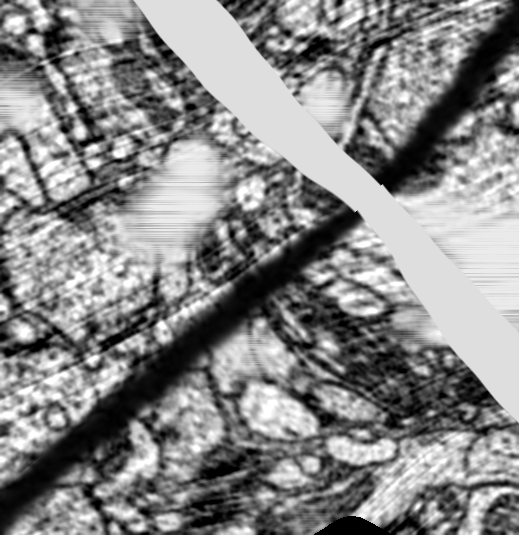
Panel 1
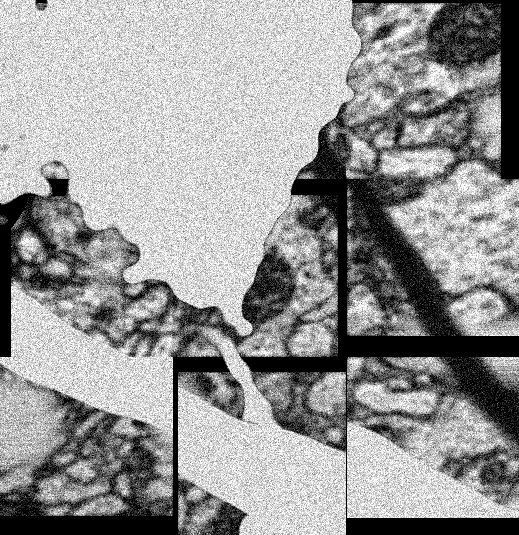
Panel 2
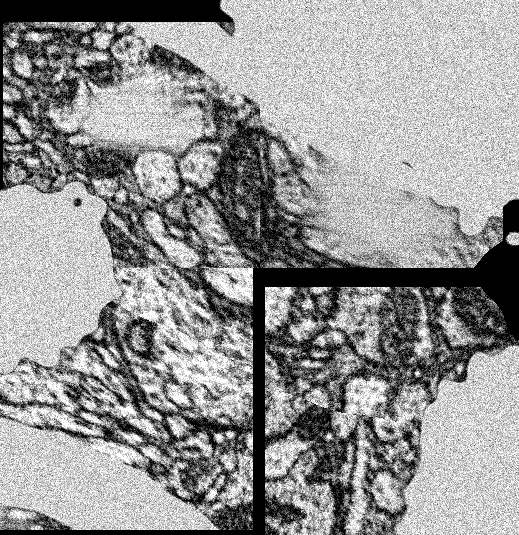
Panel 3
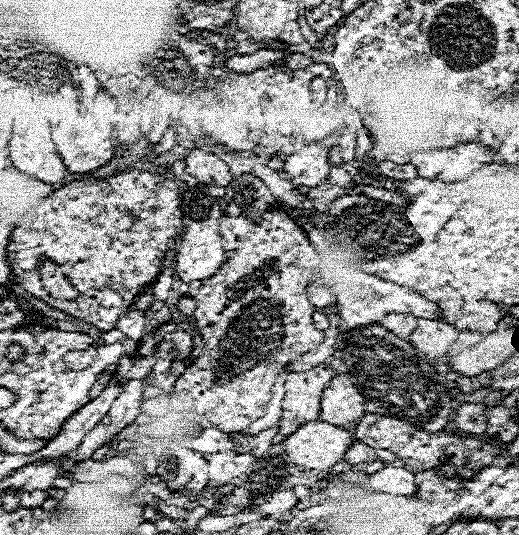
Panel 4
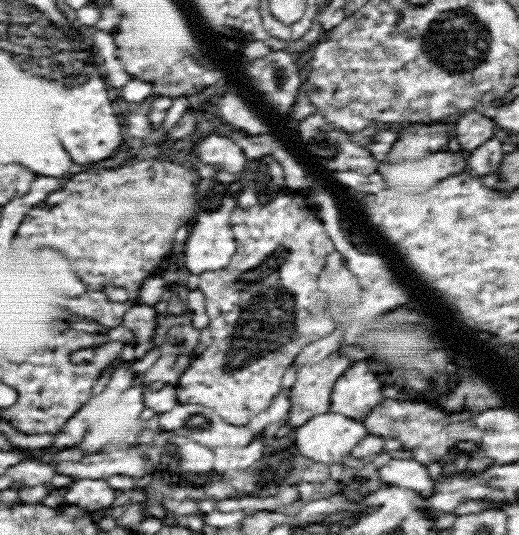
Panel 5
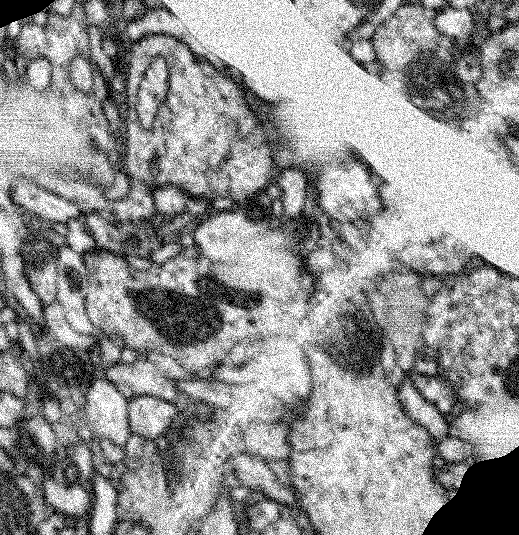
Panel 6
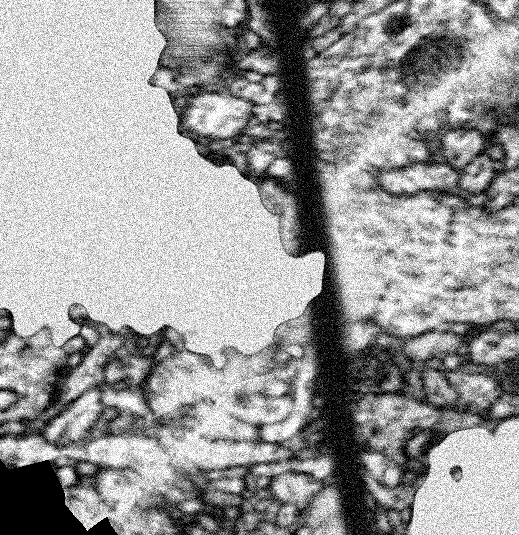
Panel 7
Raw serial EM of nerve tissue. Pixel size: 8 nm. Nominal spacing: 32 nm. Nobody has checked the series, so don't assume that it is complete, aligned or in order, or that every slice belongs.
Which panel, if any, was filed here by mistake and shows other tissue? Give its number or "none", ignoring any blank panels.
none

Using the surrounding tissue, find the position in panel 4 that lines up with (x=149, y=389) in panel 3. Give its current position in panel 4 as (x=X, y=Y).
(x=94, y=316)

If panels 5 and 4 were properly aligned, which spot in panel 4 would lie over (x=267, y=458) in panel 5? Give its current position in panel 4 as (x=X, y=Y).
(x=261, y=463)

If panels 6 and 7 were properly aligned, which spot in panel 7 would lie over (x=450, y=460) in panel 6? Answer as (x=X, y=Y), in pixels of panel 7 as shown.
(x=485, y=186)

